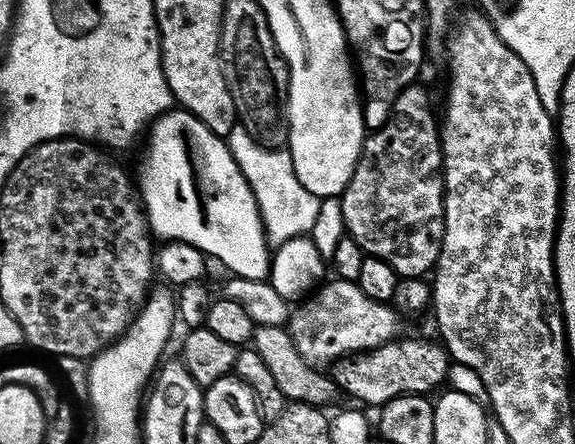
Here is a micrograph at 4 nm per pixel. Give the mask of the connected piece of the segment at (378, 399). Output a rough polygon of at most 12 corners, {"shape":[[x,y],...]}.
{"shape":[[396,338],[336,359],[329,374],[356,404],[444,386],[442,342]]}

